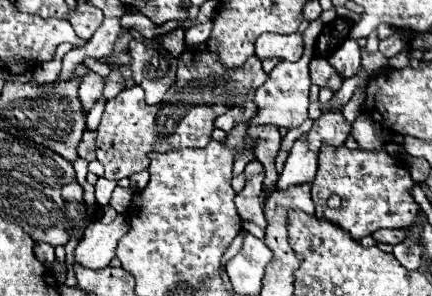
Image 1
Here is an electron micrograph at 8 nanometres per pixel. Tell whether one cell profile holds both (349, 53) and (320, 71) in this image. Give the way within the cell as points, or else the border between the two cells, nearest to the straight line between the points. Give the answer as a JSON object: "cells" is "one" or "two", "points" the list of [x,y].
{"cells":"two","points":[[326,58],[328,64],[333,66],[334,72],[337,72],[338,76],[341,76],[343,80]]}

